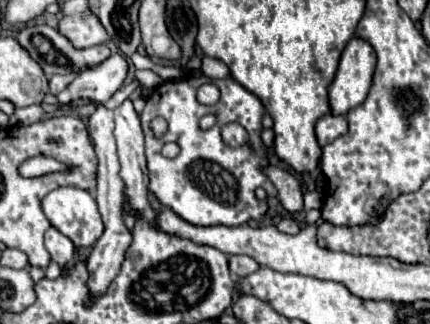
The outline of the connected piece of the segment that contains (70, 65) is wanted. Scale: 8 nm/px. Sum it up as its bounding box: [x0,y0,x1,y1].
[16,23,110,77]

